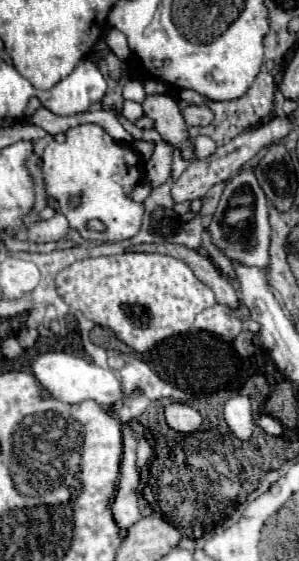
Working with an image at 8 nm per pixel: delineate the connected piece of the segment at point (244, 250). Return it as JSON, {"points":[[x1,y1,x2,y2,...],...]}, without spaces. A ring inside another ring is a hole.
{"points":[[253,170,235,174,227,188,221,194,219,206,215,208,215,214,211,218,211,224,207,228,211,242,217,250,221,250,231,262,243,264,243,266,257,266,257,268,269,268,269,206,263,190,255,182]]}

